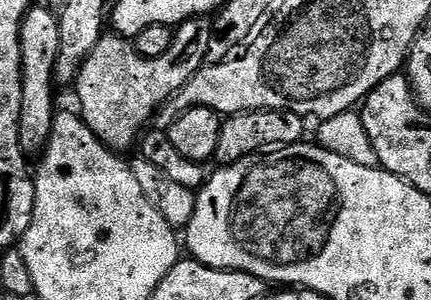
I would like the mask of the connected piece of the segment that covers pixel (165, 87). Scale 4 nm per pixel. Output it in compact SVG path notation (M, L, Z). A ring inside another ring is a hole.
M206 18L189 20L177 25L172 46L168 46L168 50L164 50L160 58L141 56L127 37L117 34L103 34L100 42L96 42L96 50L88 54L88 62L84 64L78 75L76 91L78 91L79 106L77 107L80 109L84 123L102 139L102 143L107 148L119 154L126 154L133 144L135 147L139 143L140 137L157 116L159 108L167 104L206 64L211 27L211 21Z

